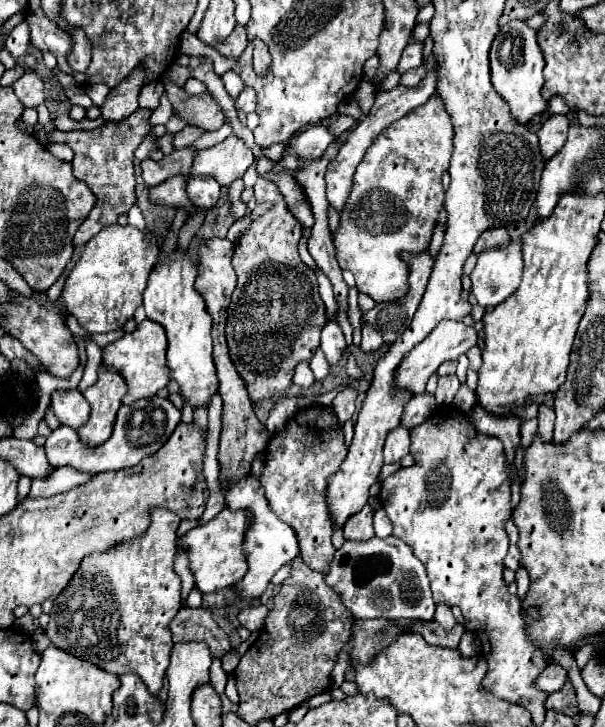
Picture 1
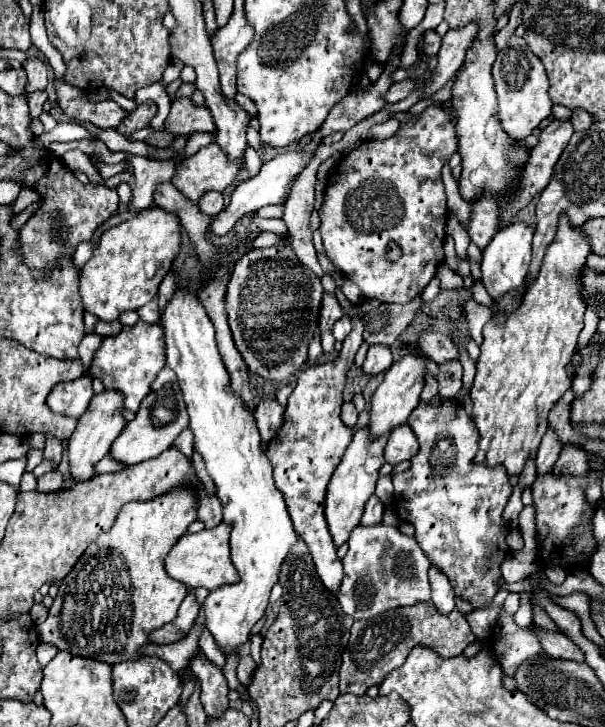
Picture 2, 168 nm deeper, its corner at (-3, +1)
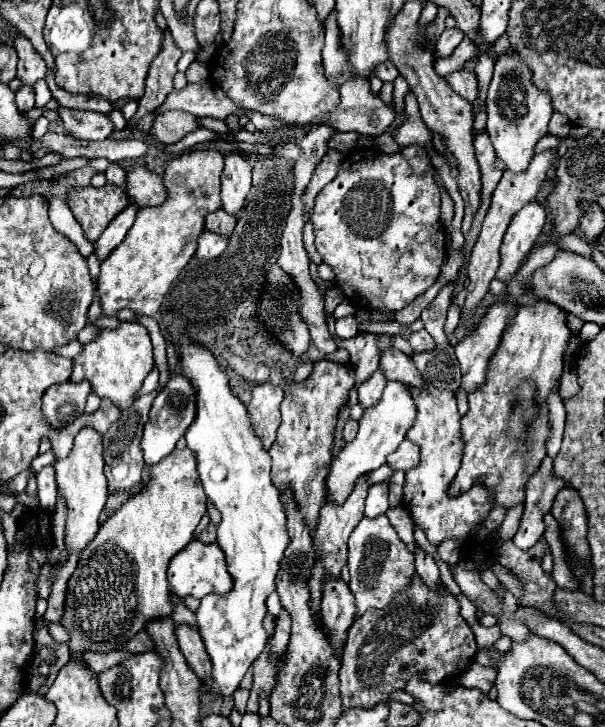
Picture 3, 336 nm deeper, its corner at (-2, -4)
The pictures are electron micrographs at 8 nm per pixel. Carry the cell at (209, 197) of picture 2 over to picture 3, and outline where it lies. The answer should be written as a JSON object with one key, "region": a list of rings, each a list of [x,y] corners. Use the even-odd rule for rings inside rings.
{"region":[[[217,210],[207,216],[205,226],[209,232],[217,232],[221,236],[231,236],[231,232],[235,228],[235,216],[227,216],[223,210]]]}

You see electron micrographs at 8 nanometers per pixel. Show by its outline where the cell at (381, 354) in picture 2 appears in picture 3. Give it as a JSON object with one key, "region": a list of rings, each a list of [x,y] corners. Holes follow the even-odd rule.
{"region":[[[379,368],[367,382],[363,382],[363,384],[359,386],[357,392],[359,392],[359,404],[361,404],[363,410],[367,410],[367,408],[371,408],[373,404],[377,404],[377,400],[379,400],[381,394],[383,394],[385,382],[387,382],[385,372]]]}

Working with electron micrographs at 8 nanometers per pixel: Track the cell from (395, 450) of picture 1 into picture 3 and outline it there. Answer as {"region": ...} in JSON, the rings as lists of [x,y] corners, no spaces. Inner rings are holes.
{"region":[[[407,438],[401,442],[401,446],[387,456],[387,464],[393,468],[393,470],[411,470],[419,464],[419,446],[409,442]]]}

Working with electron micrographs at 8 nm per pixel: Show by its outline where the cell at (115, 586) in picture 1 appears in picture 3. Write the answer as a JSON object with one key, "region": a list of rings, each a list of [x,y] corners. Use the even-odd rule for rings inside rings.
{"region":[[[181,438],[167,458],[151,466],[149,480],[143,482],[139,492],[101,524],[93,542],[83,550],[83,558],[79,558],[77,570],[67,584],[65,614],[61,622],[71,634],[71,650],[111,652],[143,630],[149,620],[171,616],[173,604],[169,598],[167,566],[169,560],[193,540],[195,528],[207,512],[205,504],[207,496],[201,488],[201,478],[197,476],[197,460],[193,460],[193,452],[189,452],[185,440]]]}

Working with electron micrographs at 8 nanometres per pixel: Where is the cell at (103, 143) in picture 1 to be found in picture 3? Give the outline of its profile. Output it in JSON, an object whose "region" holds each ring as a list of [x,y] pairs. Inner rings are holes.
{"region":[[[167,28],[163,32],[161,52],[153,58],[149,66],[147,86],[145,86],[145,94],[139,100],[137,116],[133,116],[129,124],[135,124],[137,118],[153,114],[163,104],[167,94],[173,90],[173,76],[177,72],[177,60],[181,58],[181,54],[183,52],[177,48],[177,44],[173,44],[173,36],[169,36],[169,28]]]}

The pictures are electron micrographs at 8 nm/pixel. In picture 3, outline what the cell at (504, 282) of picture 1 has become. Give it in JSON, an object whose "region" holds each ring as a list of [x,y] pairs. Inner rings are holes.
{"region":[[[531,200],[525,204],[511,220],[503,244],[501,244],[501,266],[497,270],[497,280],[507,282],[521,266],[523,258],[533,248],[547,220],[547,210],[541,202]]]}

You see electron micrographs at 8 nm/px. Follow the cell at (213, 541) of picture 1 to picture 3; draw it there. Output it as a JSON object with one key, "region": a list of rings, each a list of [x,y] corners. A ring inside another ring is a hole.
{"region":[[[191,540],[189,546],[177,552],[177,556],[169,564],[167,576],[169,576],[171,592],[175,592],[179,598],[185,598],[185,596],[203,598],[207,594],[225,594],[233,588],[231,574],[227,572],[227,566],[225,566],[223,550],[217,544],[203,544],[199,540]]]}

